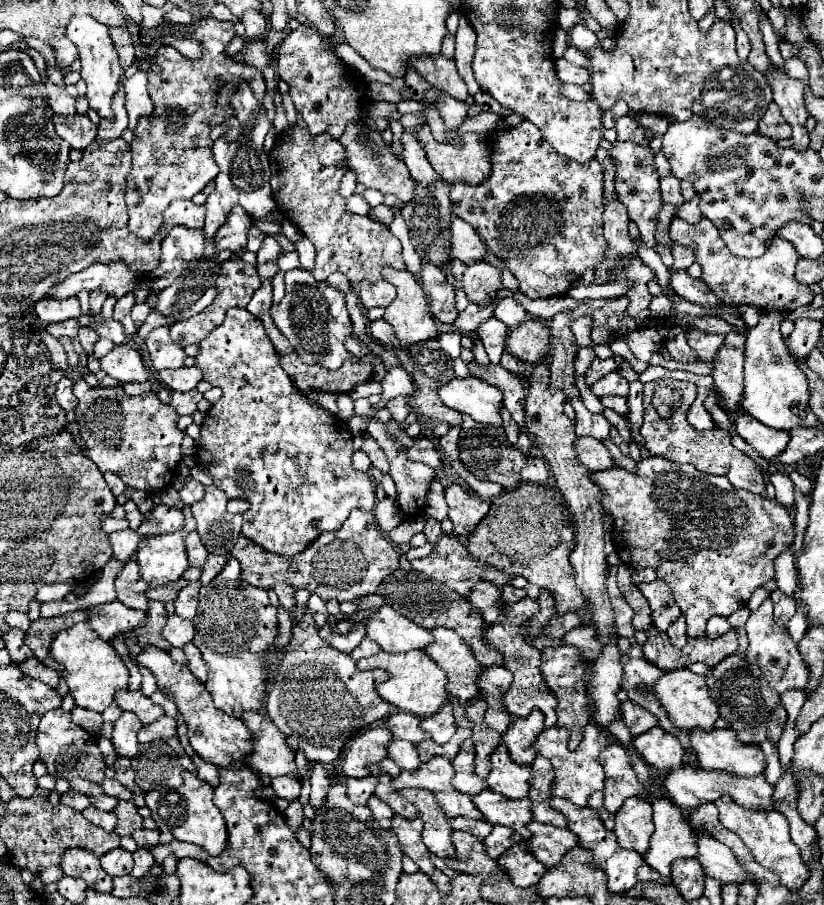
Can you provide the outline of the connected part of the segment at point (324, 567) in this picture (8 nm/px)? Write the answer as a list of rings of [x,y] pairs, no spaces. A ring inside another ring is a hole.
[[[354,509],[342,529],[318,535],[314,543],[294,557],[268,553],[244,535],[236,541],[232,557],[236,557],[242,567],[242,579],[254,587],[268,591],[276,581],[284,581],[294,589],[308,589],[324,601],[336,599],[340,603],[378,593],[378,585],[398,569],[400,559],[394,543],[378,527],[374,513],[362,509]]]

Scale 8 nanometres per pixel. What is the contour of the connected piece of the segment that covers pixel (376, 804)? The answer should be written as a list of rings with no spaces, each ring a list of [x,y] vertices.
[[[370,797],[368,799],[368,807],[372,809],[374,813],[374,819],[380,823],[382,829],[390,829],[392,827],[392,817],[394,817],[394,811],[378,797]]]

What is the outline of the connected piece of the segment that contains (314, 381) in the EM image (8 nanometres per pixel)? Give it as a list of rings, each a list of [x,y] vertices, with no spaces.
[[[292,351],[290,355],[278,353],[278,363],[284,367],[298,391],[320,391],[320,393],[350,393],[356,385],[372,379],[372,357],[362,357],[360,361],[348,361],[336,371],[328,371],[320,365],[302,363],[300,355]]]

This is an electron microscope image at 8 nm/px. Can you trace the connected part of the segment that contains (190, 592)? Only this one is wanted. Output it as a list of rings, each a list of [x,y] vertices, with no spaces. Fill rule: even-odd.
[[[190,581],[188,587],[184,587],[178,593],[178,599],[174,601],[176,613],[184,619],[194,619],[196,615],[196,605],[198,605],[198,591],[200,591],[200,583],[198,581]]]

